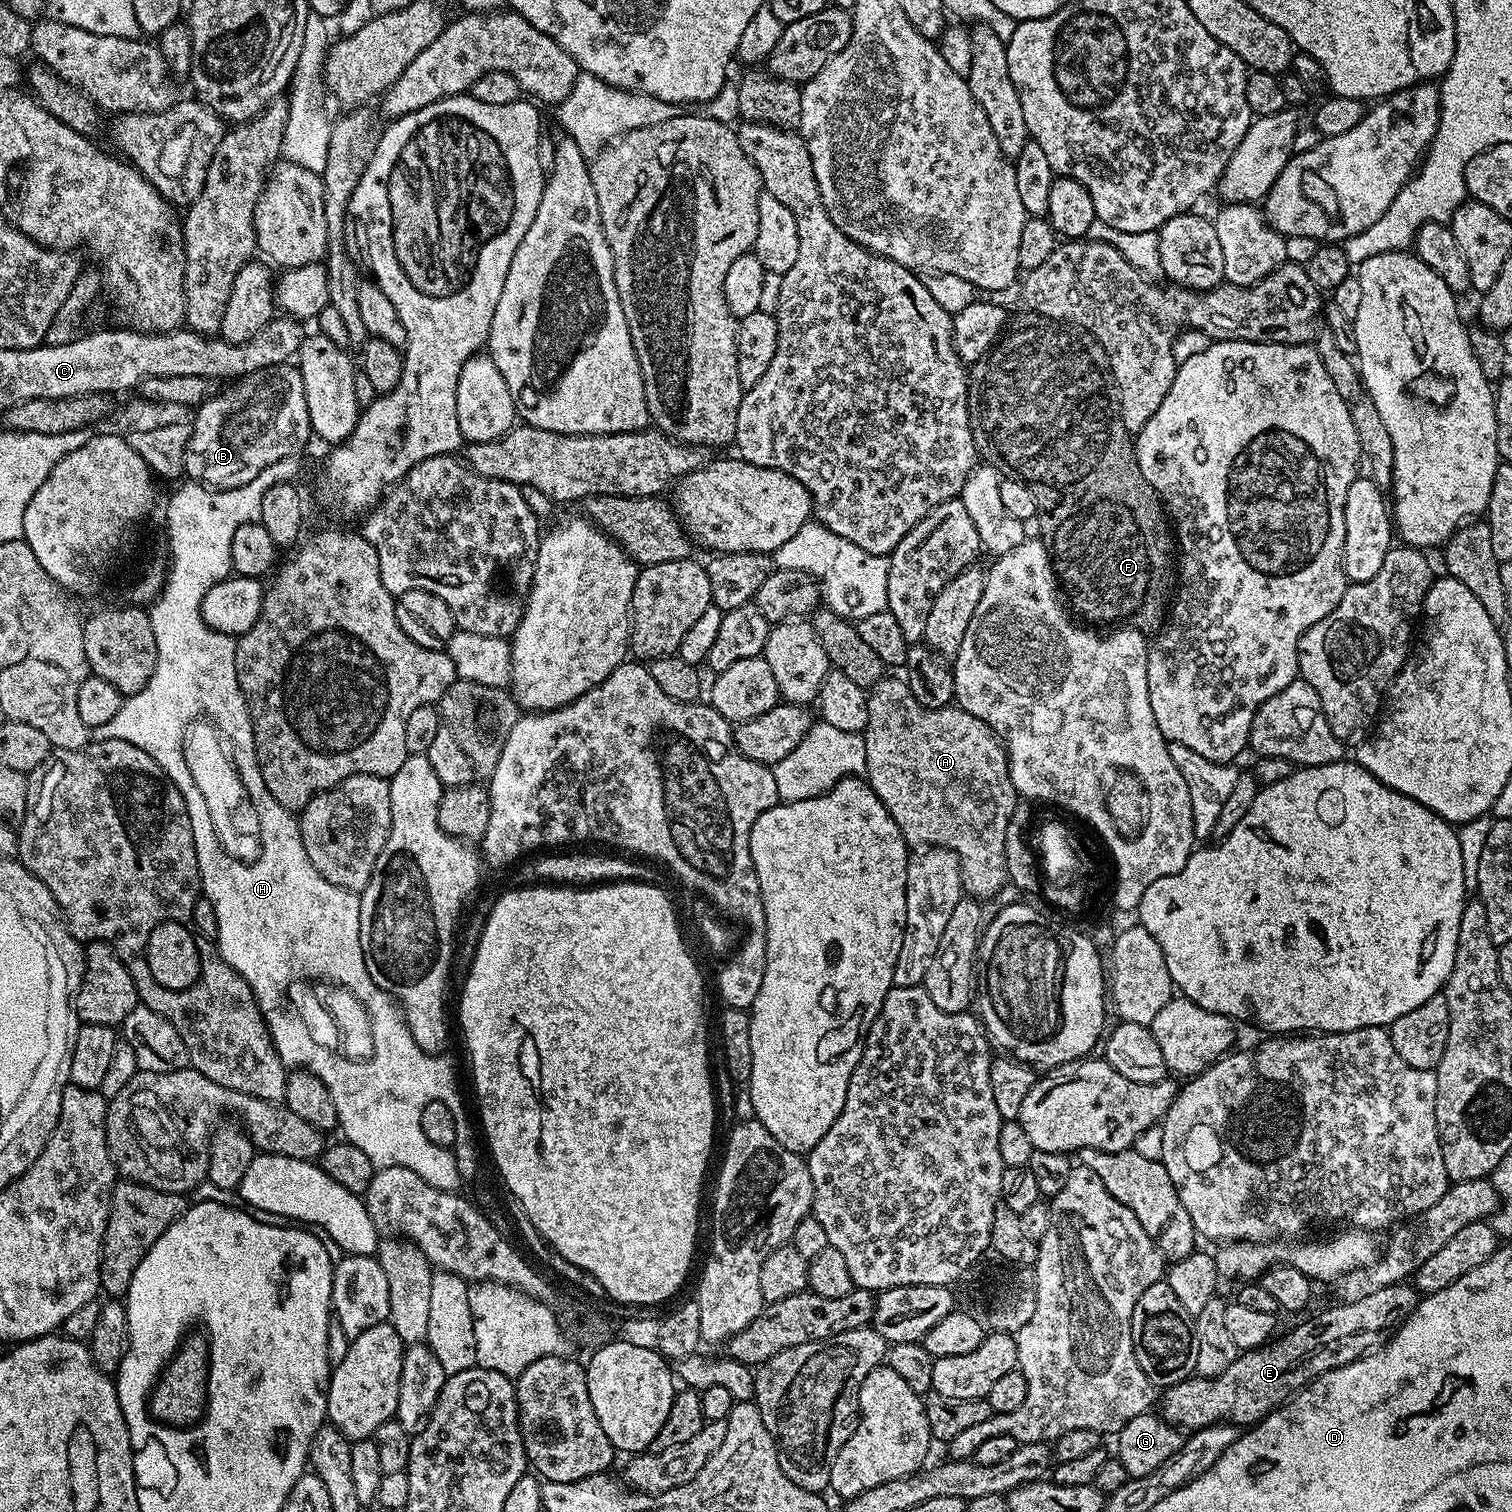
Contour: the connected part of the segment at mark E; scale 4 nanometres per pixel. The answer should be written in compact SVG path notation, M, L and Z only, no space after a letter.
M1408 1282L1382 1286L1382 1290L1374 1290L1374 1294L1366 1294L1366 1298L1358 1298L1354 1302L1336 1302L1336 1305L1334 1305L1333 1308L1328 1308L1325 1312L1320 1312L1317 1316L1312 1316L1309 1320L1302 1321L1297 1328L1292 1329L1290 1332L1286 1333L1285 1336L1277 1335L1275 1339L1265 1344L1263 1348L1253 1348L1251 1350L1241 1351L1237 1360L1230 1363L1230 1366L1228 1366L1226 1370L1223 1370L1220 1376L1208 1379L1205 1376L1197 1375L1195 1378L1189 1378L1187 1380L1183 1380L1182 1382L1178 1382L1173 1388L1163 1389L1162 1396L1164 1396L1164 1409L1162 1409L1162 1415L1169 1424L1173 1424L1175 1428L1179 1428L1181 1430L1199 1430L1202 1428L1209 1428L1211 1424L1219 1424L1221 1422L1227 1422L1233 1426L1251 1426L1257 1424L1260 1420L1264 1420L1268 1417L1274 1409L1287 1404L1288 1401L1300 1391L1300 1389L1305 1388L1305 1386L1307 1386L1307 1384L1309 1384L1309 1382L1314 1378L1318 1378L1322 1374L1326 1374L1338 1366L1346 1366L1350 1362L1354 1362L1358 1358L1367 1356L1369 1352L1381 1347L1381 1345L1387 1341L1388 1337L1404 1323L1404 1320L1406 1318L1410 1318L1410 1314L1416 1309L1417 1303L1418 1293L1415 1287Z

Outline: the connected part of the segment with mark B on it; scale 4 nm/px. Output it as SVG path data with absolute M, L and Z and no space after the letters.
M295 363L276 364L253 376L243 377L229 388L232 388L229 392L221 391L215 398L195 409L190 442L184 455L187 479L217 490L246 486L246 482L250 482L250 478L258 478L266 466L274 466L274 462L282 458L297 455L301 451L299 448L314 436L307 412L302 374Z

